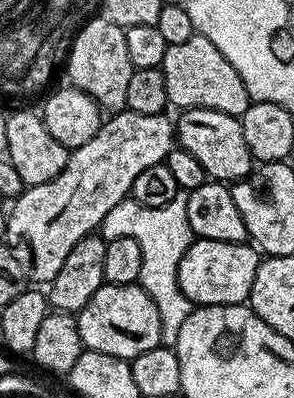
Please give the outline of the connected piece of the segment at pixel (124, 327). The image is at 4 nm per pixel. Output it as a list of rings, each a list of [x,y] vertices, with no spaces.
[[[139,283],[135,284],[105,284],[99,288],[94,294],[94,298],[90,298],[90,302],[86,302],[86,306],[76,316],[78,322],[78,330],[80,337],[84,343],[85,349],[90,352],[101,352],[102,354],[110,354],[119,360],[131,361],[138,354],[142,354],[146,350],[154,350],[161,347],[162,322],[159,318],[158,306],[154,306],[154,302],[150,298],[150,294],[146,294],[146,290],[140,287]]]

